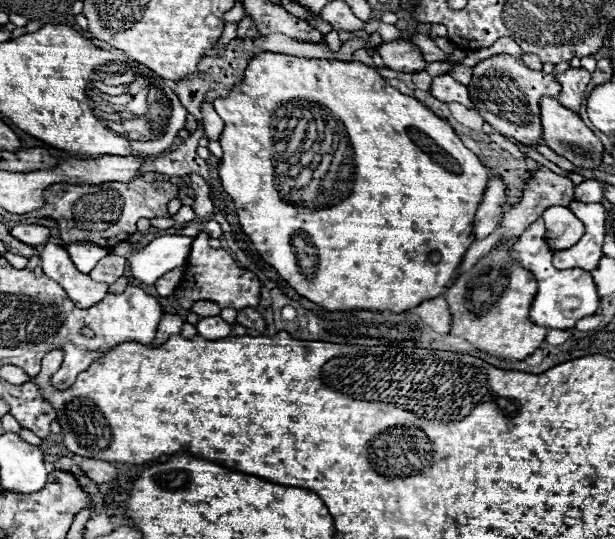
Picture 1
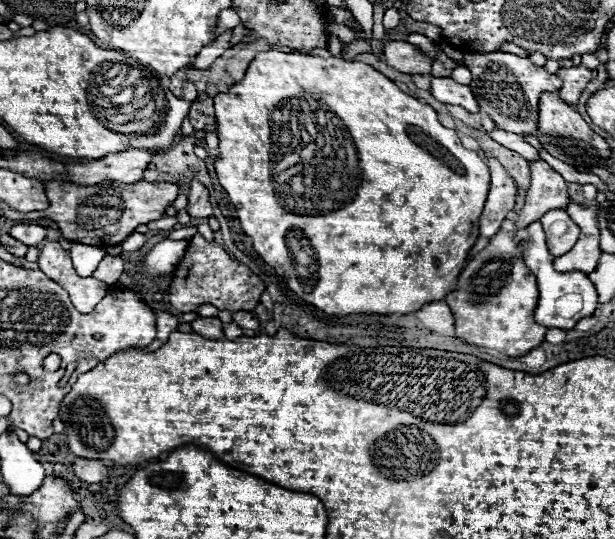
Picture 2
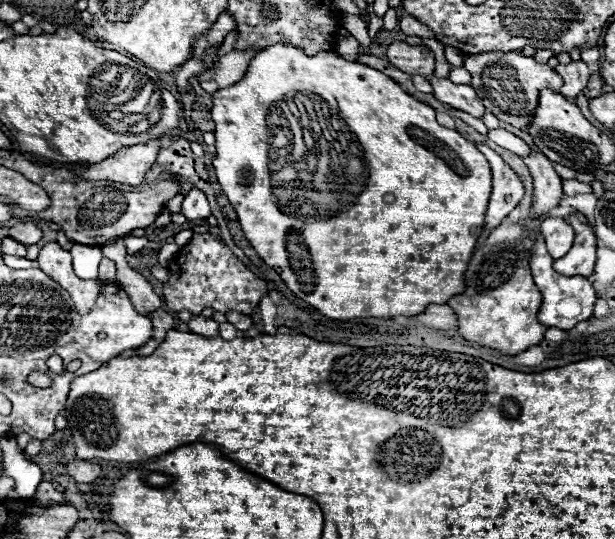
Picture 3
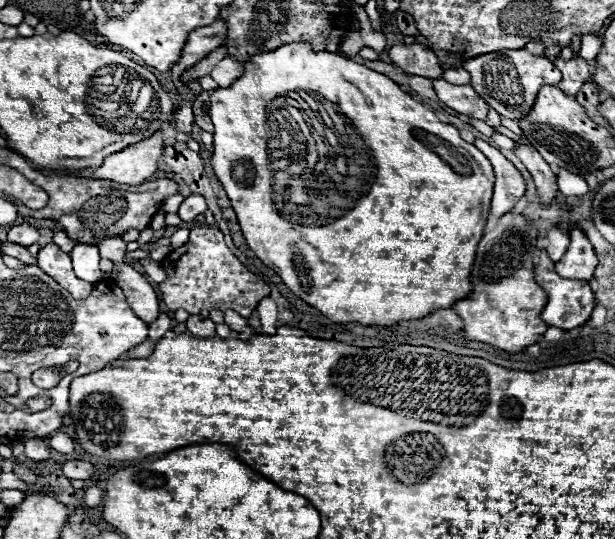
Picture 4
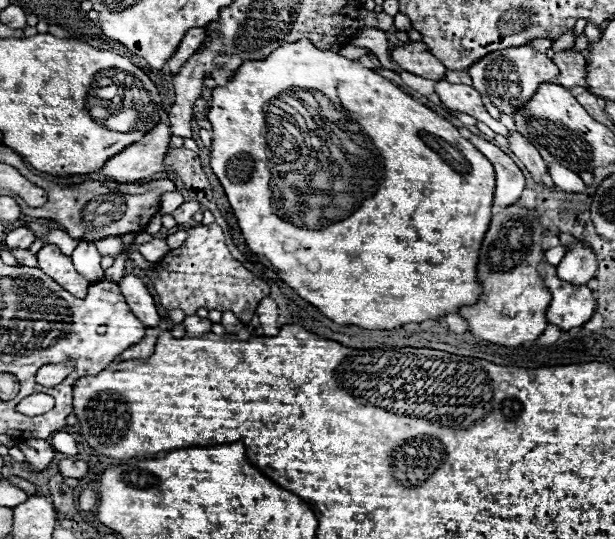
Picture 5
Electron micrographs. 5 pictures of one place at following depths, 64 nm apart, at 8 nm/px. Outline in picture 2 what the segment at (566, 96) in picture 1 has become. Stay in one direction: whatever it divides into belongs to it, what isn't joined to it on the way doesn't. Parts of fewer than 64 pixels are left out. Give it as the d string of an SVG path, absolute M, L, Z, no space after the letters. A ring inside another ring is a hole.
M580 64L580 66L570 66L570 68L560 68L556 72L556 76L560 76L564 80L562 88L558 90L560 98L566 100L568 104L578 104L578 98L582 94L582 90L586 88L586 84L592 78L592 72Z

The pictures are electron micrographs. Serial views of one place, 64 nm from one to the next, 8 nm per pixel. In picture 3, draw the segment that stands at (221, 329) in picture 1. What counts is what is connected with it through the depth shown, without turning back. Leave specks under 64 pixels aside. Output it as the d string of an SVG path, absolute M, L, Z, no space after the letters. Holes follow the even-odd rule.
M194 316L188 322L188 328L192 334L202 334L206 338L214 338L218 336L218 324L212 318L204 318L204 316Z

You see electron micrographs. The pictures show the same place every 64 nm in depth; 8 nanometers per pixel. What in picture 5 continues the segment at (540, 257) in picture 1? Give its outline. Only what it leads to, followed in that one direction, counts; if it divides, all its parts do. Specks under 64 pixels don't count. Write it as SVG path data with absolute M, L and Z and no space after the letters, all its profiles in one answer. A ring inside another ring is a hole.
M544 260L544 284L552 292L552 302L548 308L548 322L572 330L584 326L596 312L596 300L592 290L586 286L574 286L556 276L556 268Z

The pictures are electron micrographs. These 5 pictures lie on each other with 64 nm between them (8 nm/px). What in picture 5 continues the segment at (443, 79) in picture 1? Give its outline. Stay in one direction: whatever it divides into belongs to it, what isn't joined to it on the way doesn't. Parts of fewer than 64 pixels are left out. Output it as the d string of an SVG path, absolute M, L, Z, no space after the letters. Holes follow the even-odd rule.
M440 80L440 82L436 82L436 94L444 102L444 106L474 116L478 122L484 122L486 126L490 126L496 134L502 134L502 136L508 134L508 128L504 124L500 124L498 120L494 120L486 112L480 92L474 90L472 86L466 86L466 84L450 84L446 80Z

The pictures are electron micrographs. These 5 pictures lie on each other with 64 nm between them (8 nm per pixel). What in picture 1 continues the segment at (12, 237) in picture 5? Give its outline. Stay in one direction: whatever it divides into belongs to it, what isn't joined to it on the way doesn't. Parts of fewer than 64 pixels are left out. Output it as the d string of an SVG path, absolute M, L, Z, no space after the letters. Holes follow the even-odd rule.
M18 224L10 230L10 234L28 246L40 246L40 244L48 242L50 230L46 226L38 226L38 224Z

